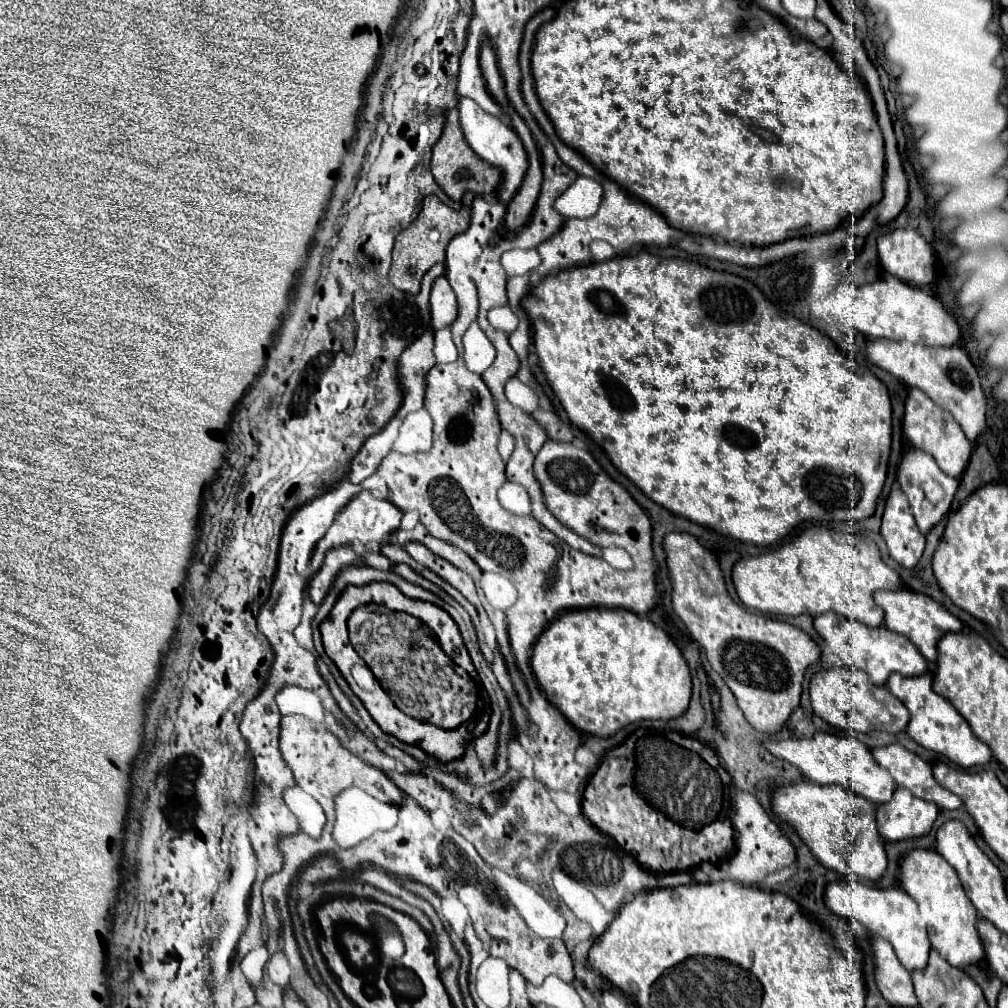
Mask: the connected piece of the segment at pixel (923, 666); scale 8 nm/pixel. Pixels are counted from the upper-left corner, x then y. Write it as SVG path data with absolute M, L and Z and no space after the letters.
M823 613L813 619L813 625L817 633L825 639L825 643L831 647L833 653L841 657L841 661L849 667L855 667L859 671L865 671L875 685L885 685L887 677L891 673L901 673L901 675L921 675L927 671L927 659L907 641L907 637L893 633L885 627L867 627L863 623L851 621L847 617L839 617L837 613Z

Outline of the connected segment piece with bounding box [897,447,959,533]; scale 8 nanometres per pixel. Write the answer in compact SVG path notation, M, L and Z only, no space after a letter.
M909 449L901 463L899 463L899 471L897 471L897 481L903 489L903 493L907 495L909 499L909 505L911 505L911 511L913 511L913 517L915 517L915 523L919 527L921 533L929 533L951 509L951 503L953 503L953 497L957 493L957 485L959 481L945 475L937 465L935 465L935 459L927 453L923 453L921 449Z

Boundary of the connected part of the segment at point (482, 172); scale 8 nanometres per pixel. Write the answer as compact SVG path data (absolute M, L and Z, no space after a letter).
M451 109L445 115L445 127L443 133L439 137L439 141L433 145L433 159L431 159L431 173L437 181L437 185L453 199L459 201L463 197L465 191L473 191L477 195L489 195L493 191L497 191L499 183L501 183L501 169L481 161L471 147L467 145L461 125L459 125L459 111Z

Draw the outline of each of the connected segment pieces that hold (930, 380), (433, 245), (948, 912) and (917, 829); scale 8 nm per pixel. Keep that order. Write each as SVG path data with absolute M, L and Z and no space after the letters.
M871 339L865 343L865 355L871 363L903 379L909 387L921 389L939 407L949 411L971 443L985 429L987 395L981 387L975 365L961 347L921 347L921 345L903 347L901 343L891 339Z
M467 193L467 209L463 207L461 211L455 211L451 207L447 207L445 203L441 203L437 197L425 197L423 199L423 209L417 215L417 219L403 229L397 239L395 239L395 247L393 247L393 265L391 265L391 273L389 279L391 283L407 293L417 293L419 285L421 285L421 277L437 263L445 261L445 247L447 243L457 235L463 233L469 223L471 223L471 201L473 201L473 193Z
M915 849L907 853L901 861L901 887L915 899L919 911L925 915L933 949L947 957L951 965L965 967L985 959L985 951L977 933L979 911L965 895L955 869L937 851Z
M897 787L889 803L877 807L877 827L885 841L903 841L925 837L935 819L939 807L931 801L915 797L909 789Z

